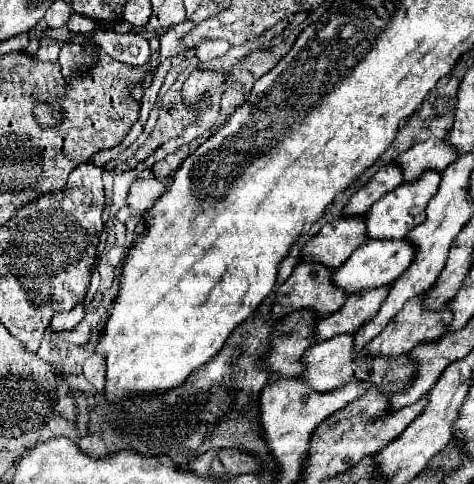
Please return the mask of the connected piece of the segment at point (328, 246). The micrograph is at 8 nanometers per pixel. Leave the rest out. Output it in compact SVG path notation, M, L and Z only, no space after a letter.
M361 216L343 218L325 224L301 250L303 262L319 262L331 270L339 268L351 252L365 242L365 222Z

